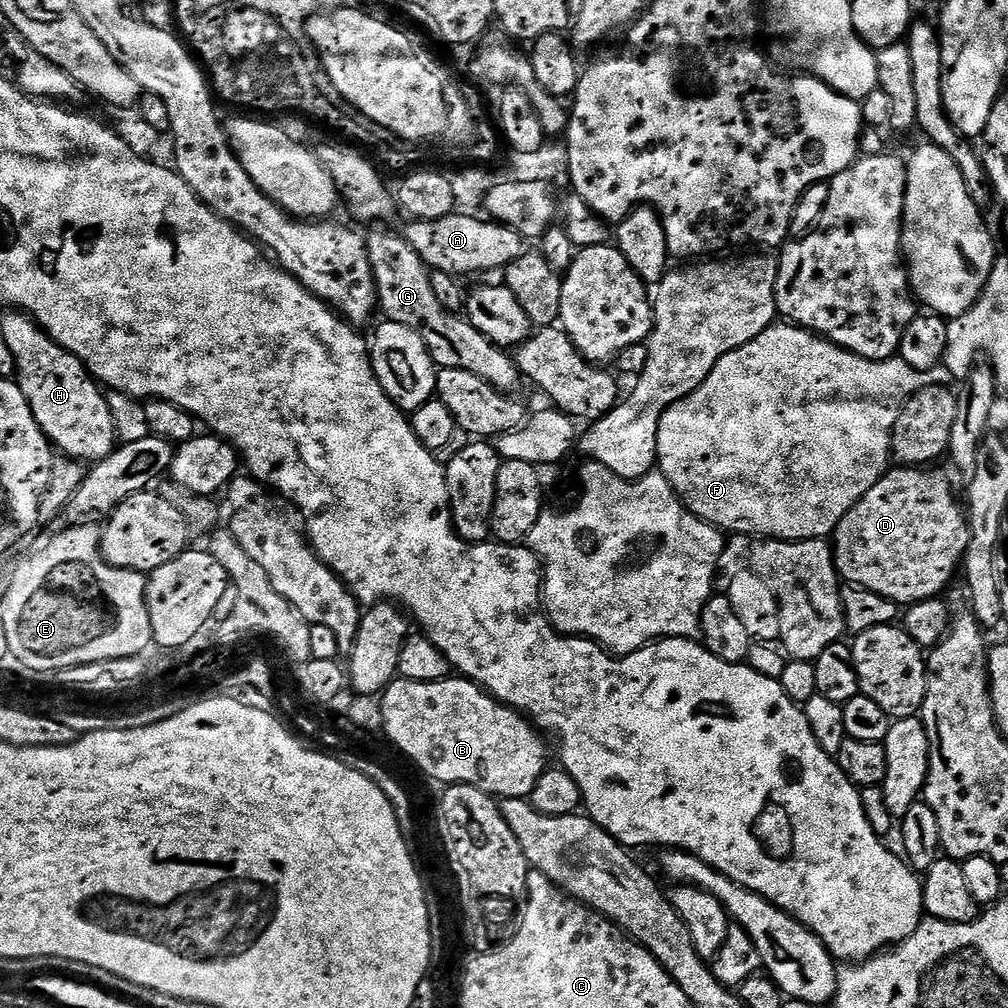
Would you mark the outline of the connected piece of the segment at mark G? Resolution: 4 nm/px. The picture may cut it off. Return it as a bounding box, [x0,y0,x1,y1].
[366,226,522,393]

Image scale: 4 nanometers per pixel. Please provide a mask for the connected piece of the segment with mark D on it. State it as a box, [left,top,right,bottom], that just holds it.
[834,466,970,606]

